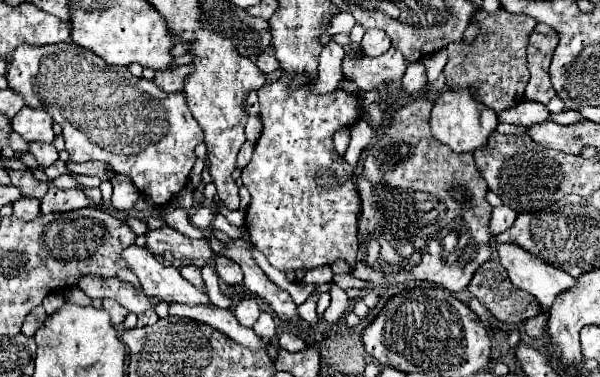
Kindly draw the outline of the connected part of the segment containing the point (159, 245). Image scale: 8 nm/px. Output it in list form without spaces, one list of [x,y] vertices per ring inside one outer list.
[[[170,225],[148,229],[144,237],[146,237],[148,251],[156,255],[164,255],[166,251],[170,251],[174,259],[188,259],[188,261],[192,259],[210,261],[212,257],[216,257],[216,253],[212,253],[206,239],[188,239],[186,235],[172,229]]]

